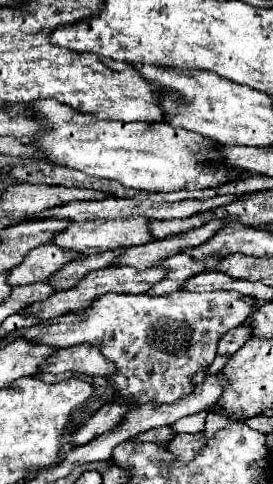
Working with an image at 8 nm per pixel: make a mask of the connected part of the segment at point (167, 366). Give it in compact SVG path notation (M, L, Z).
M179 290L167 296L149 296L149 294L107 294L95 300L91 310L85 310L83 322L79 326L59 326L59 324L45 324L21 330L27 338L39 338L39 342L55 342L59 348L75 346L75 344L93 344L97 346L107 360L117 366L117 374L111 376L115 388L121 396L133 396L137 404L173 404L187 394L193 392L191 376L197 370L207 368L213 358L217 356L217 344L221 336L241 326L253 312L255 300L251 296L243 296L231 290L215 290L215 292L187 292Z

